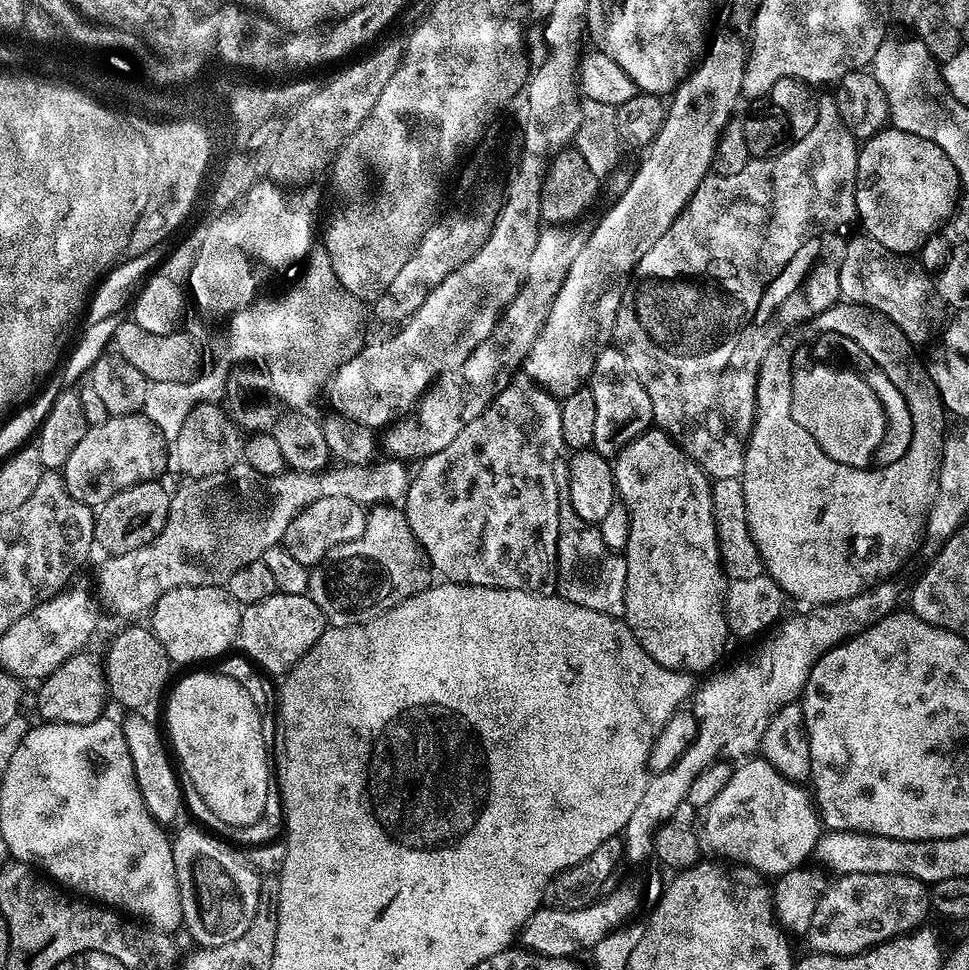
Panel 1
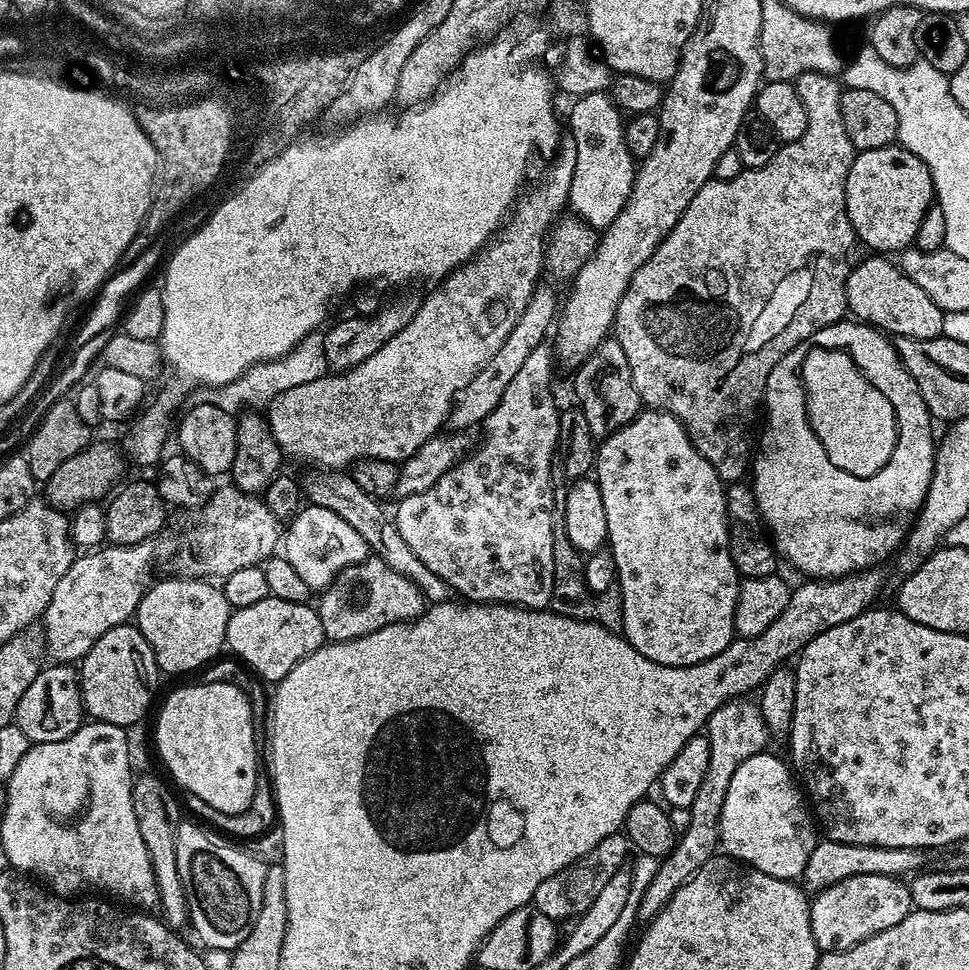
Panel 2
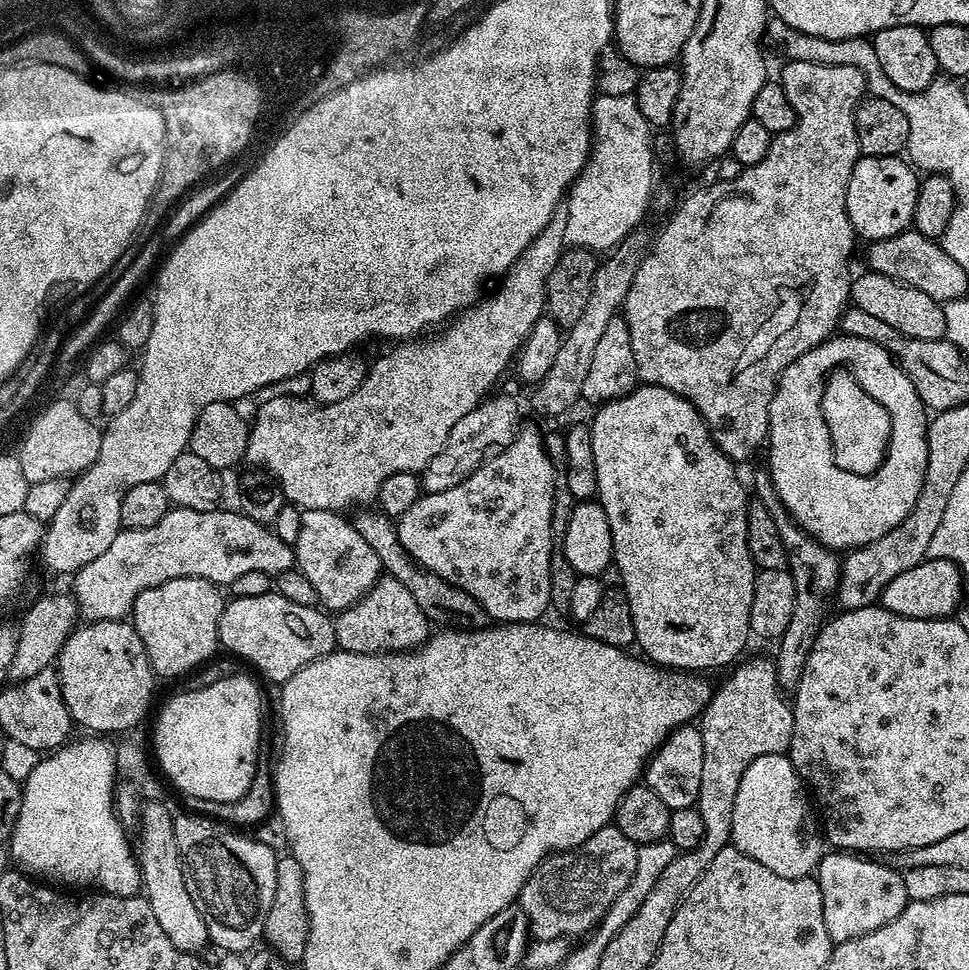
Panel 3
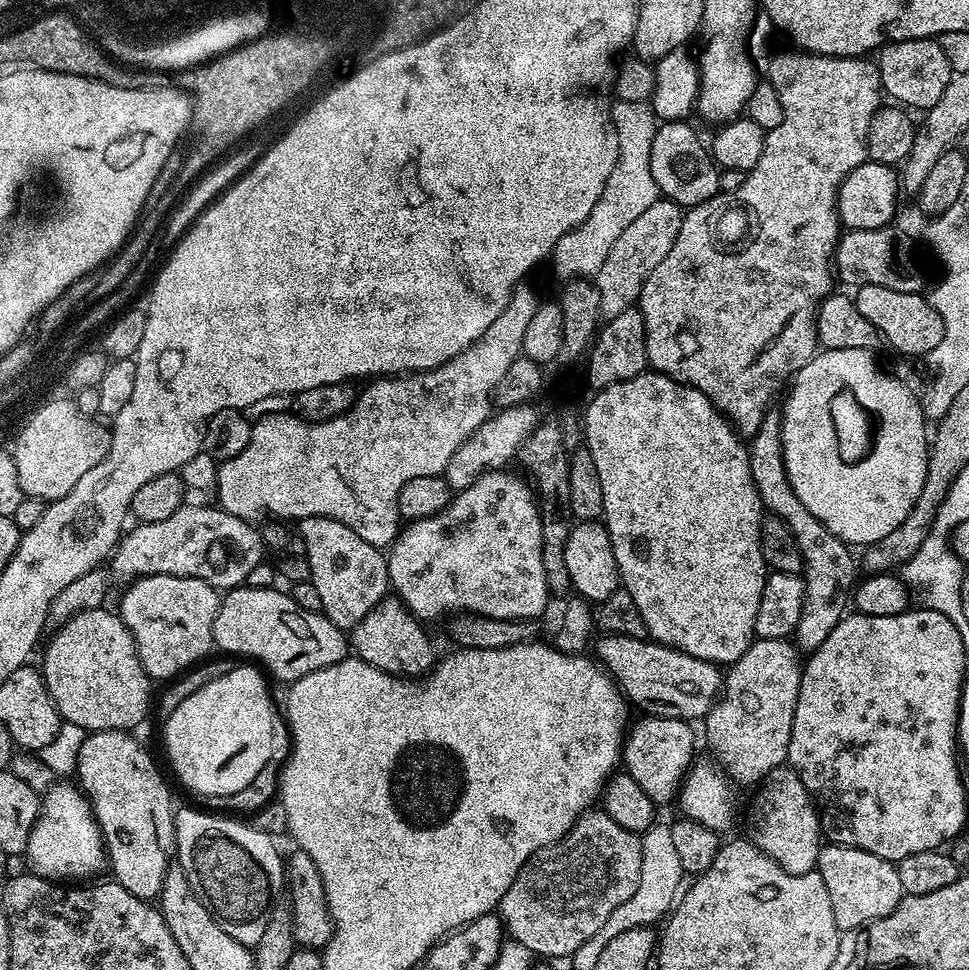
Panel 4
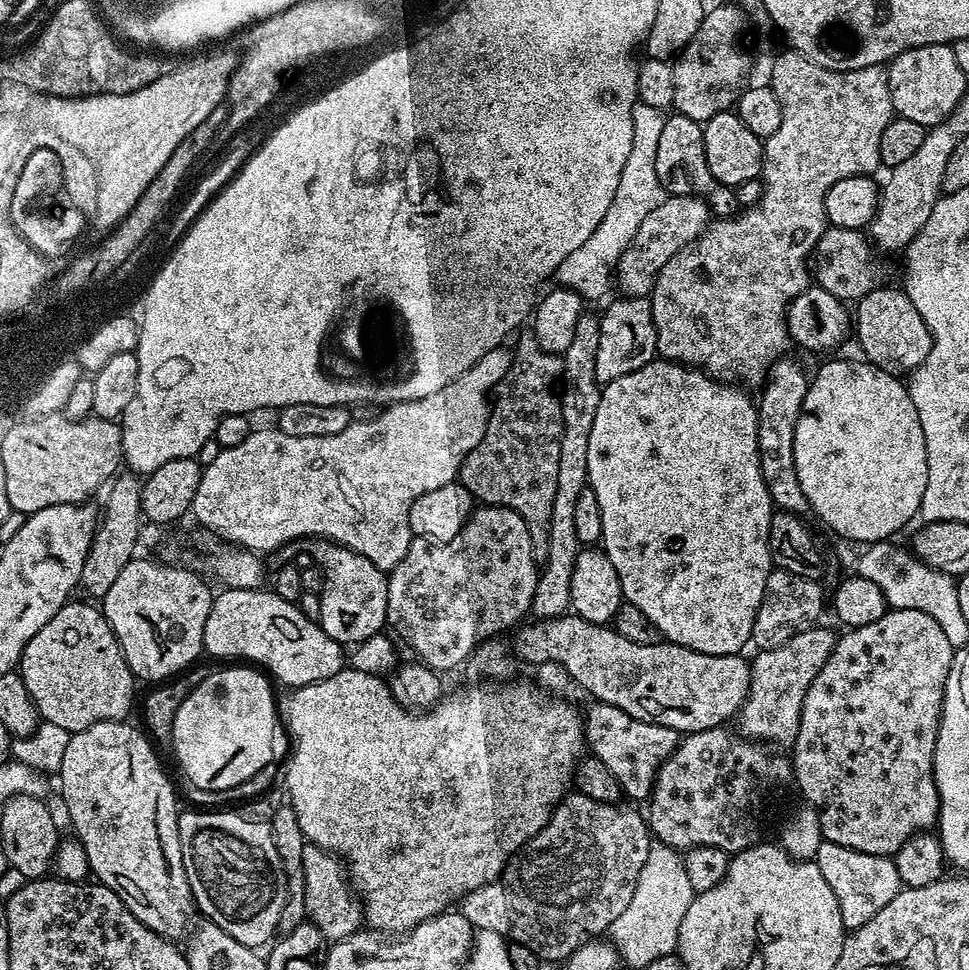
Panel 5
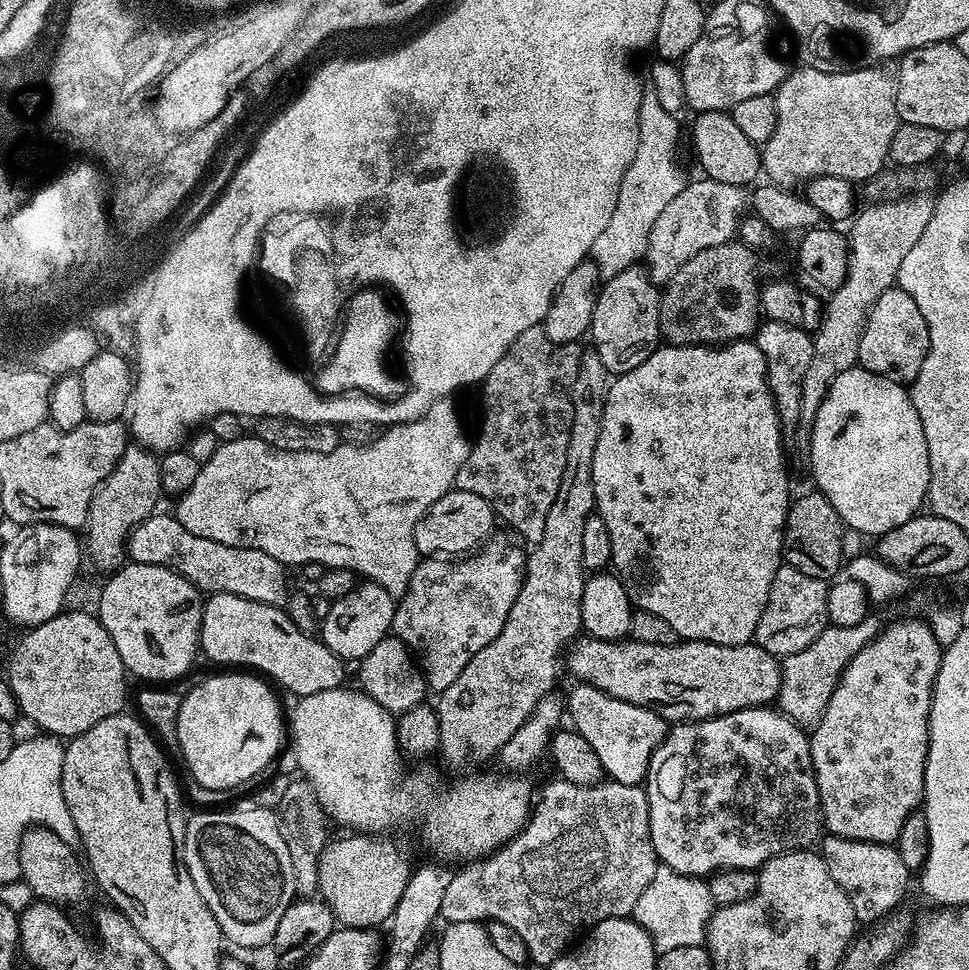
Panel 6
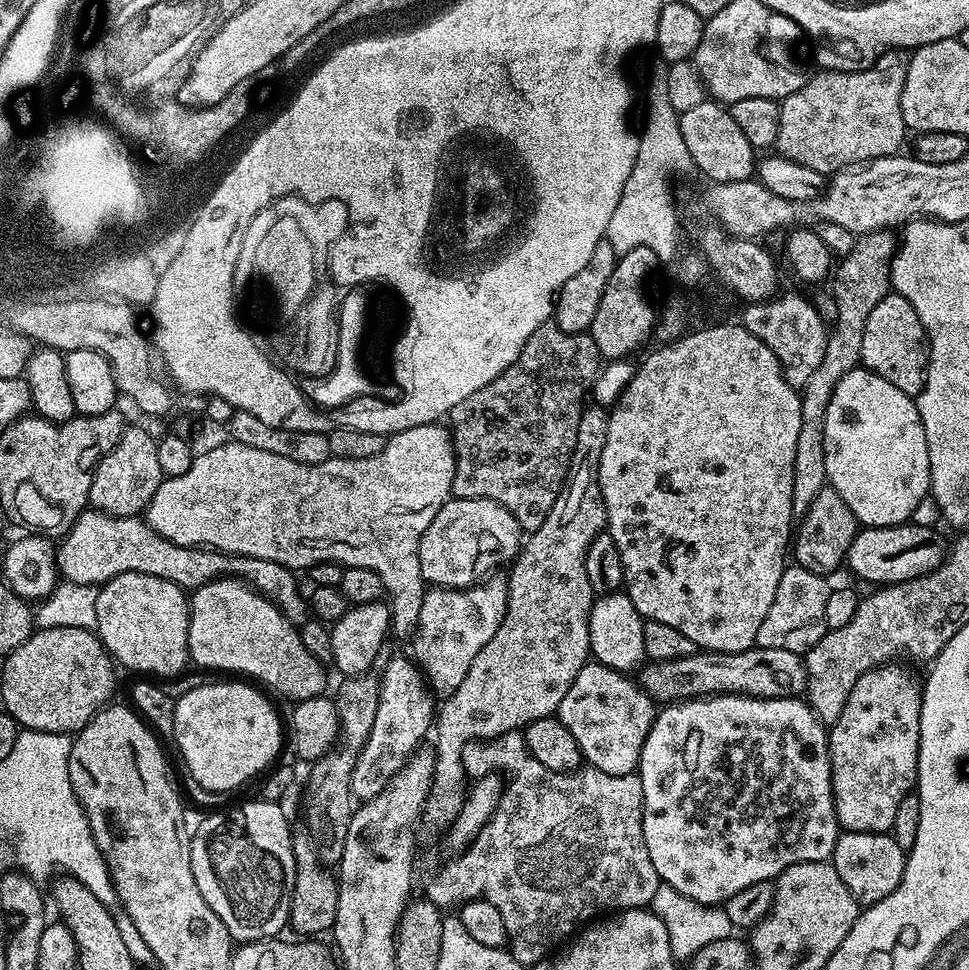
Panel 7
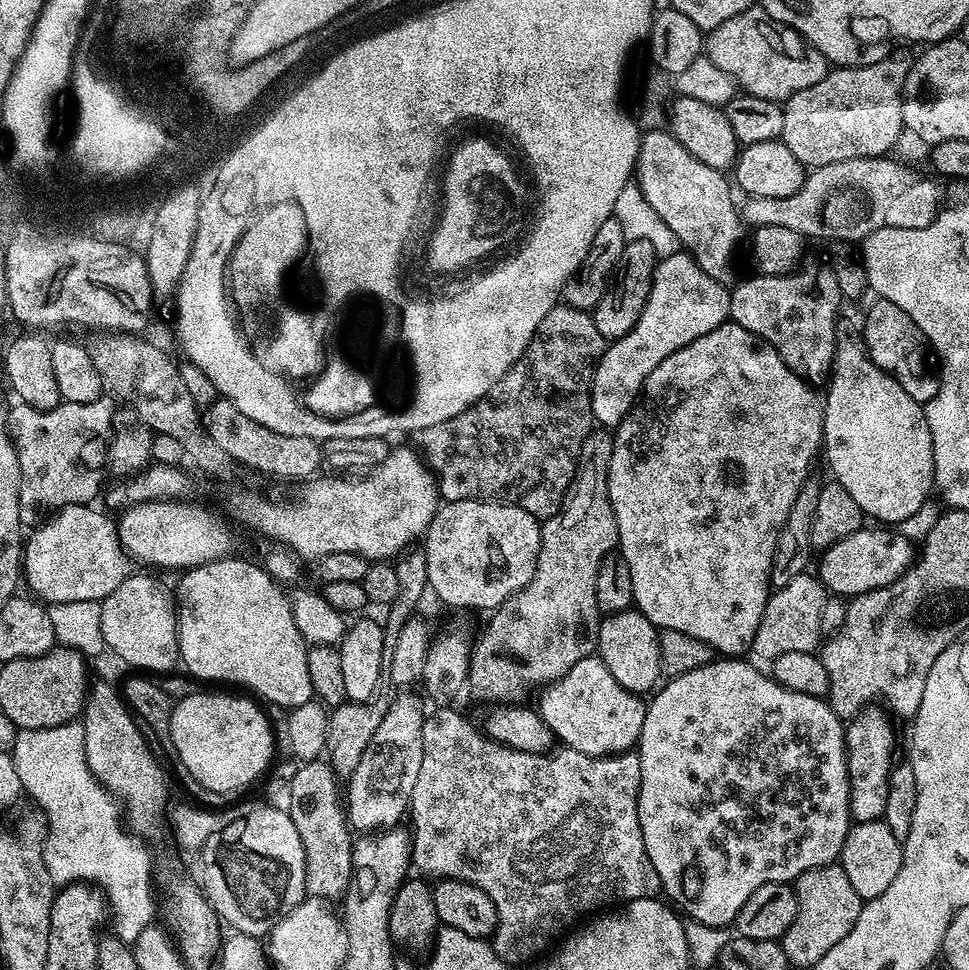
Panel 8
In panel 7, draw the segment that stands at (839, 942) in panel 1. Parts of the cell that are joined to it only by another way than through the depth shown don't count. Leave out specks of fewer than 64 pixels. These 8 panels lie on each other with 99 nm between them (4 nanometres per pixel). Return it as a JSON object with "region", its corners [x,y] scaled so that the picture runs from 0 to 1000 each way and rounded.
{"region":[[[873,858],[867,863],[857,884],[861,897],[865,897],[865,905],[873,909],[873,918],[881,922],[884,932],[895,934],[902,930],[910,930],[914,922],[918,922],[931,909],[935,875],[927,872],[927,868],[918,860],[910,858]]]}

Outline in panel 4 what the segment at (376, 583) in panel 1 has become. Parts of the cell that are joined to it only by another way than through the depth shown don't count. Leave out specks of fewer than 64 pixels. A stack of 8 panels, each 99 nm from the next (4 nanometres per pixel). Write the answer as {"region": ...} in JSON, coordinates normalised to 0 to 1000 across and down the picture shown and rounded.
{"region":[[[397,616],[362,648],[361,668],[370,679],[390,691],[401,693],[404,697],[437,699],[446,692],[452,680],[438,647],[439,644],[422,631],[414,619]]]}

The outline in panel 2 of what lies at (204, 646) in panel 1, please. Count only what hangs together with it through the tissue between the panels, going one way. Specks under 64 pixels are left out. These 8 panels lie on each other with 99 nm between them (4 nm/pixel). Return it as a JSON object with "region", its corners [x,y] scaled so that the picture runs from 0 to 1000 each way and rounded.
{"region":[[[211,596],[197,597],[162,597],[150,610],[149,615],[144,618],[144,624],[140,626],[139,646],[144,648],[151,662],[155,662],[155,666],[159,670],[161,686],[169,695],[173,695],[173,693],[198,693],[201,689],[208,688],[209,685],[212,687],[218,686],[233,668],[233,645],[235,644],[237,628],[231,615],[230,605],[223,603],[222,606],[219,603],[222,601]]]}

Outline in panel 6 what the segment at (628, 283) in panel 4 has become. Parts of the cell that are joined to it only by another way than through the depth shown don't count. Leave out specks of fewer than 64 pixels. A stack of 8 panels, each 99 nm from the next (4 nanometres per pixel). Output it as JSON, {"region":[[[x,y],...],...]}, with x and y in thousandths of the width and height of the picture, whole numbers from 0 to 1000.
{"region":[[[730,184],[721,185],[715,190],[714,187],[707,189],[706,195],[700,200],[700,204],[695,204],[687,211],[687,216],[683,216],[683,221],[679,221],[679,229],[675,229],[675,237],[671,237],[667,275],[669,286],[678,295],[684,295],[688,293],[691,287],[696,287],[696,282],[700,282],[700,278],[704,278],[704,274],[708,274],[708,270],[712,270],[712,266],[716,266],[716,262],[724,262],[724,258],[733,258],[737,254],[752,251],[761,242],[764,228],[769,222],[770,198],[765,191],[737,188]]]}

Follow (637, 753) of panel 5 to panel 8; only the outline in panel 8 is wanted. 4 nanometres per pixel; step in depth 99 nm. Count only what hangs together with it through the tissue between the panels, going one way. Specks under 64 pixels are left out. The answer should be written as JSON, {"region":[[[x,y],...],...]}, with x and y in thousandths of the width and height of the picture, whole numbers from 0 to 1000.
{"region":[[[612,674],[601,678],[601,682],[592,682],[580,699],[564,706],[557,715],[557,738],[581,770],[610,779],[636,779],[659,768],[666,723],[641,708],[634,695],[625,691],[618,675]]]}

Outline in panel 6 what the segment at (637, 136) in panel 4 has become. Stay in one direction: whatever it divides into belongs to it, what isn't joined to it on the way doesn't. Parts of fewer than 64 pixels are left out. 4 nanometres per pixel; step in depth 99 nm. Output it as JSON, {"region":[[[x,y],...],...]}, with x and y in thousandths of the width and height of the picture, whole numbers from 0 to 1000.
{"region":[[[666,94],[658,113],[658,155],[654,159],[654,167],[646,175],[642,184],[642,192],[638,196],[638,212],[634,212],[634,221],[630,221],[630,229],[625,237],[613,245],[613,254],[609,261],[615,269],[620,286],[642,282],[642,278],[659,273],[666,267],[671,249],[671,237],[675,237],[675,229],[679,229],[679,221],[687,216],[687,211],[700,204],[700,200],[708,189],[706,177],[702,174],[702,165],[698,156],[702,153],[702,128],[699,116],[686,113],[679,105],[679,97]]]}

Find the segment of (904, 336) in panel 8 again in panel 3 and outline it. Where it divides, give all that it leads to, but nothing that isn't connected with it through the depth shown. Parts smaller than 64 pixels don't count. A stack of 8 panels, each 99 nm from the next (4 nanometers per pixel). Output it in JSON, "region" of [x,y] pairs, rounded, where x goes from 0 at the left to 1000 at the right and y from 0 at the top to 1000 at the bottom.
{"region":[[[892,278],[879,291],[878,312],[882,316],[894,320],[902,328],[914,332],[914,336],[923,336],[933,346],[939,348],[956,348],[957,351],[973,351],[976,346],[976,328],[973,316],[960,303],[951,303],[951,299],[943,299],[943,295],[927,291],[923,287],[914,287],[914,282],[906,282]]]}

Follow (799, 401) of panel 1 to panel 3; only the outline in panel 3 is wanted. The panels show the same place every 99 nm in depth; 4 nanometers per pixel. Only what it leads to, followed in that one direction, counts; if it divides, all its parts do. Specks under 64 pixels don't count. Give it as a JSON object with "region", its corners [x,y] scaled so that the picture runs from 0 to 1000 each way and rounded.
{"region":[[[871,371],[871,375],[859,375],[859,379],[846,388],[846,433],[850,433],[850,445],[854,445],[854,470],[859,470],[859,482],[863,482],[863,487],[883,491],[883,495],[900,495],[900,491],[912,487],[912,478],[916,478],[914,471],[921,470],[921,445],[925,445],[921,421],[900,408],[900,396],[888,396],[888,388],[883,388],[883,379],[879,379],[875,371]]]}

